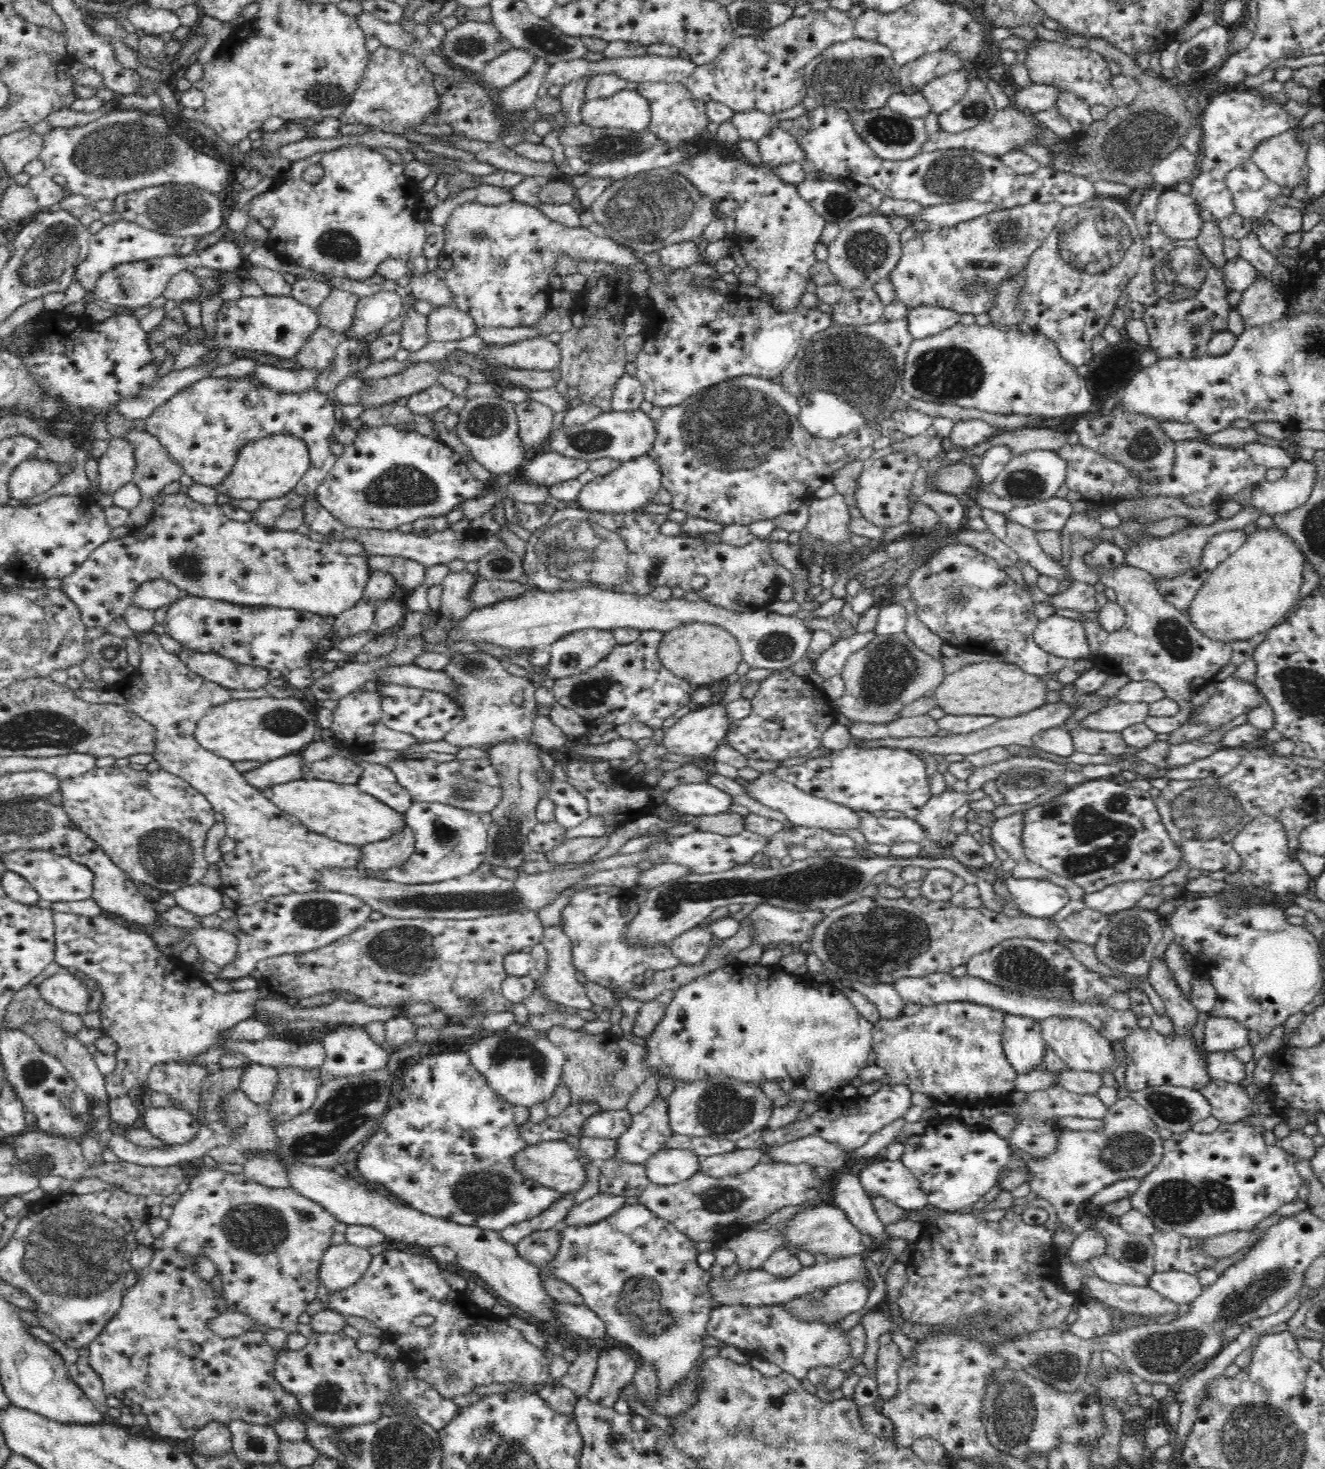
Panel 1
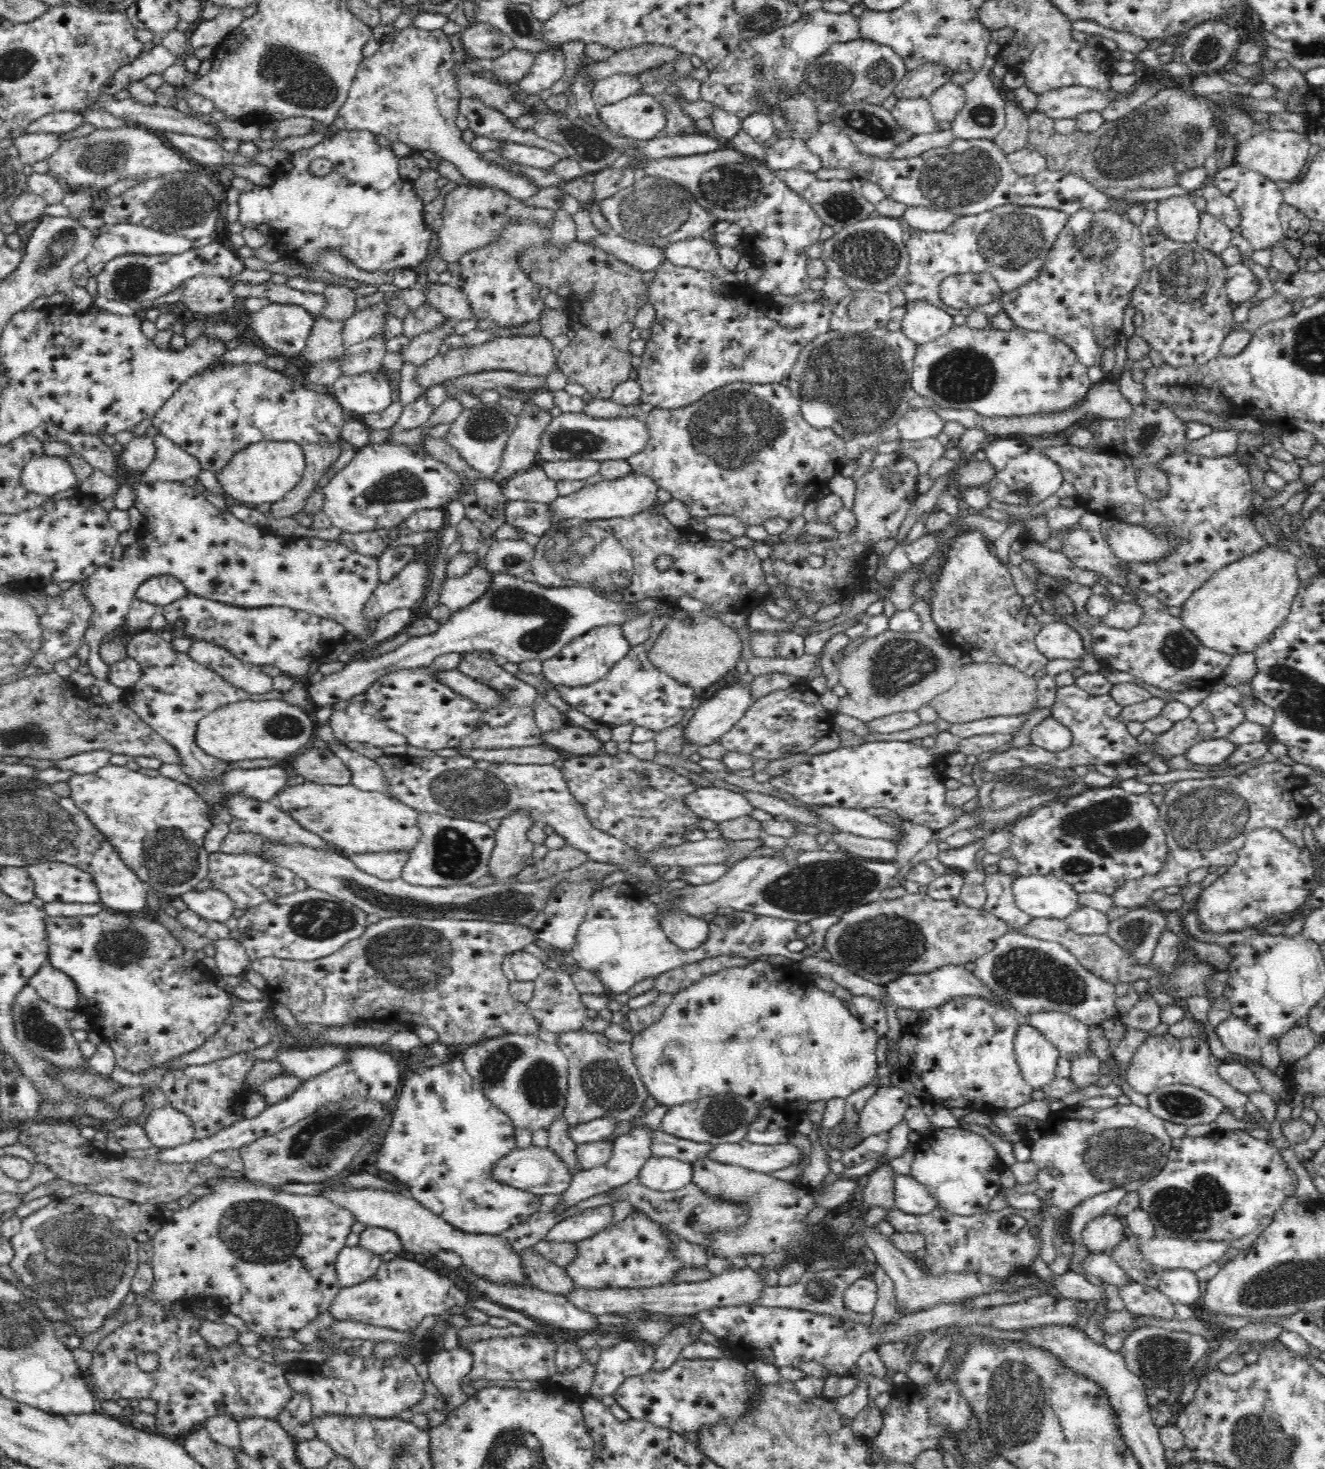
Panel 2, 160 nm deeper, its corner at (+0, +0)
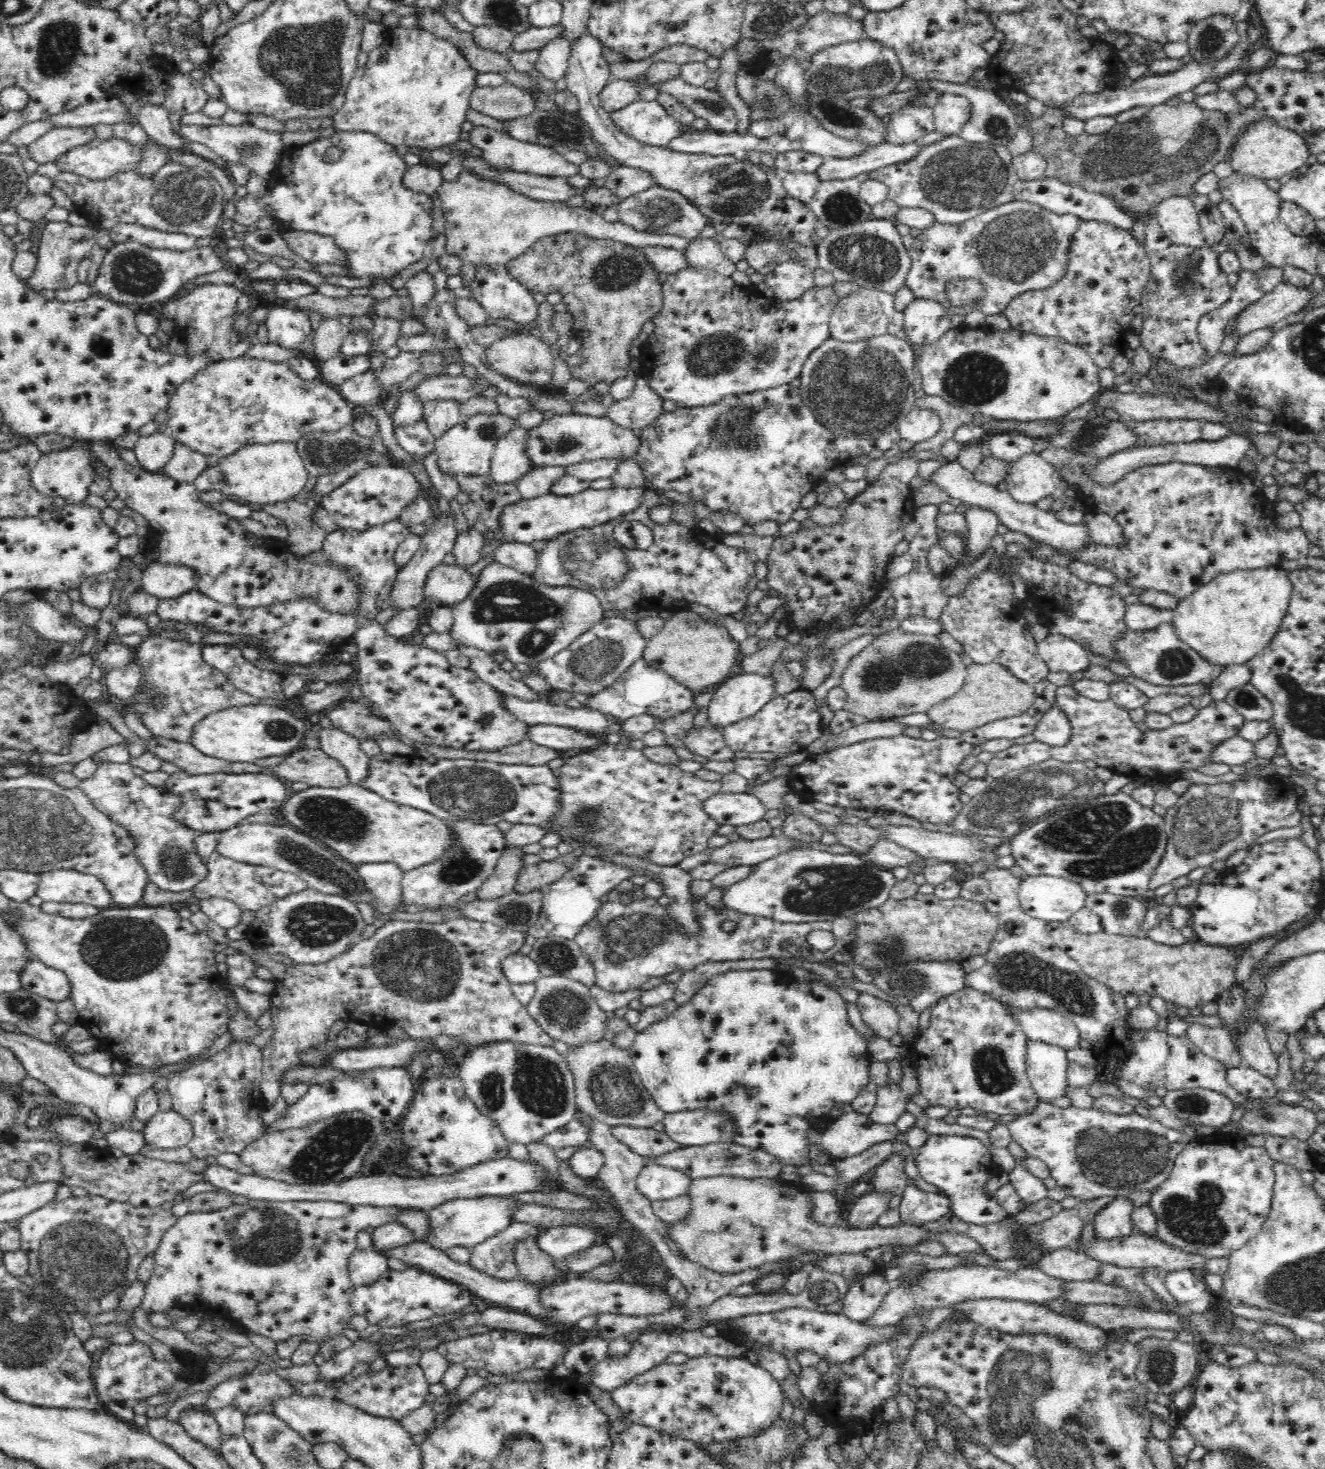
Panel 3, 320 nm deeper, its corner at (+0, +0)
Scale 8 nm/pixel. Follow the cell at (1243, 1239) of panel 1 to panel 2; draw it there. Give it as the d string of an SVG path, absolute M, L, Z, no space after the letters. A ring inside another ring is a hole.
M1154 1236L1142 1240L1142 1253L1150 1263L1164 1269L1188 1269L1196 1272L1200 1268L1221 1261L1230 1250L1230 1242L1222 1240L1182 1240Z

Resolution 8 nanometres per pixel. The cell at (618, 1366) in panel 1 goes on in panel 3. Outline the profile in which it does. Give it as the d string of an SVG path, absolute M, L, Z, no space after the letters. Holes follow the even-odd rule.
M652 1328L652 1331L646 1331L633 1340L630 1350L624 1356L612 1357L612 1355L607 1354L592 1368L589 1382L594 1384L594 1386L598 1386L600 1390L611 1394L612 1390L627 1383L631 1378L639 1374L644 1374L644 1372L648 1372L652 1368L656 1368L656 1366L662 1364L674 1352L682 1352L688 1357L700 1355L740 1357L746 1355L746 1349L744 1345L740 1345L730 1338L726 1339L720 1334L708 1337L702 1334L700 1330L686 1332L686 1334L677 1334L673 1330Z

